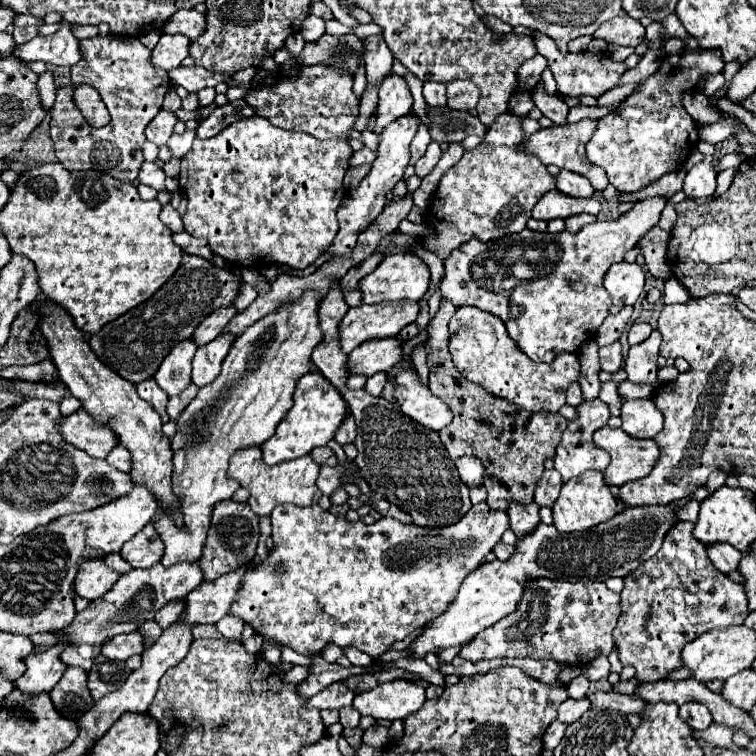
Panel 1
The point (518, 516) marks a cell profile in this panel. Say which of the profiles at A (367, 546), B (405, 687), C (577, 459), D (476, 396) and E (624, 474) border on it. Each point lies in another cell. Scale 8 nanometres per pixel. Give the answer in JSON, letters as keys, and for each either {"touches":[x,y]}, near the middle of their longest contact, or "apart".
{"A":{"touches":[508,519]},"B":"apart","C":"apart","D":{"touches":[518,505]},"E":"apart"}

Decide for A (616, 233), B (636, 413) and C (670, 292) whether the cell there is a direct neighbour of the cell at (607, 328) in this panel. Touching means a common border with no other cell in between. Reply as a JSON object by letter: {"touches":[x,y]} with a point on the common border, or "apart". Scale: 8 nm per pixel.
{"A":{"touches":[600,325]},"B":"apart","C":"apart"}

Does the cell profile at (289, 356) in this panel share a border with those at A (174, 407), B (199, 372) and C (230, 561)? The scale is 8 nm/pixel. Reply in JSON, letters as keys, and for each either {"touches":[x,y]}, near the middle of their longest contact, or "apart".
{"A":{"touches":[187,404]},"B":{"touches":[221,364]},"C":{"touches":[209,525]}}

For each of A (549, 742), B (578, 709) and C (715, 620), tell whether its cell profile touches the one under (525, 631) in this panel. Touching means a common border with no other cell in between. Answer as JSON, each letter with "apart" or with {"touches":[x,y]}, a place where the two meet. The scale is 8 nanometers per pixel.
{"A":"apart","B":"apart","C":{"touches":[617,620]}}

